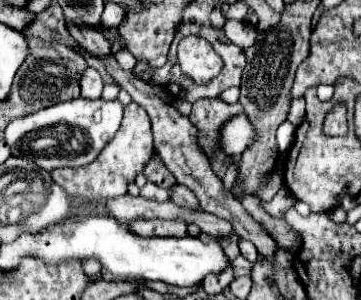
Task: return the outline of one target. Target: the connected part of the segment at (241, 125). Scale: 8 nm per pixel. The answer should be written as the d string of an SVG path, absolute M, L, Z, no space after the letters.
M236 114L236 118L230 118L220 128L220 150L230 156L240 156L254 138L252 124L244 114Z

